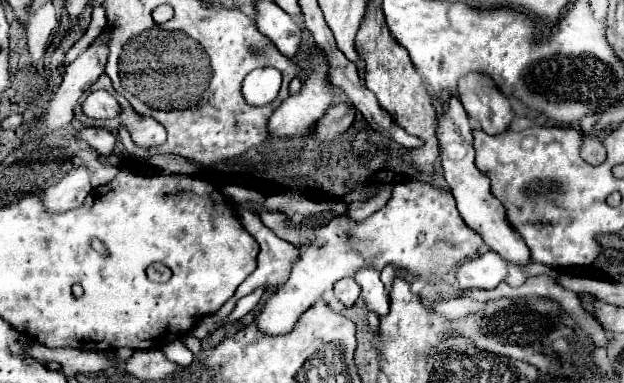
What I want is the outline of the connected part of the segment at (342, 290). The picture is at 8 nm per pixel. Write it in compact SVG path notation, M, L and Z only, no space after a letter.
M340 279L336 285L334 285L334 295L346 305L346 307L352 307L358 297L360 297L360 287L354 279Z

